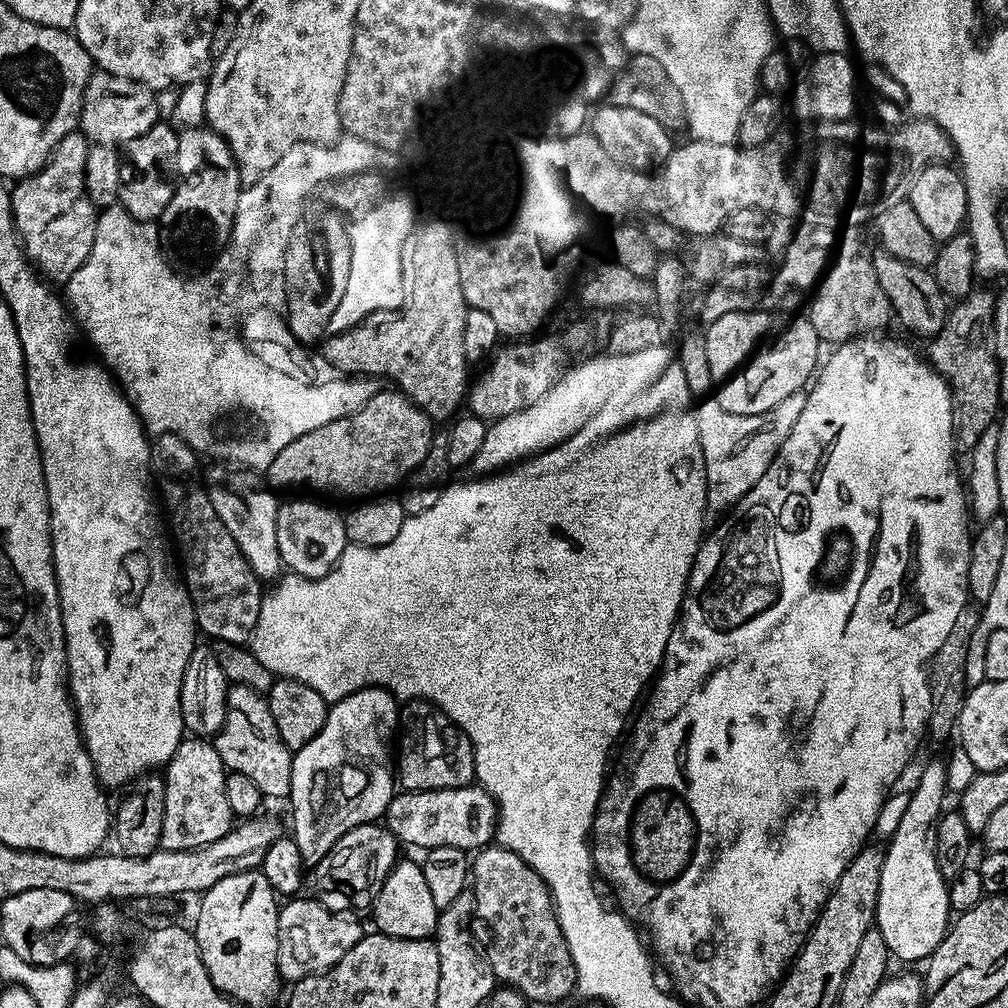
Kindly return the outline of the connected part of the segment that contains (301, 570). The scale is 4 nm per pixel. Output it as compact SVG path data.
M319 499L288 500L276 509L278 526L278 550L281 565L289 573L317 580L326 575L338 562L348 547L348 535L344 529L343 515L328 504L319 504Z

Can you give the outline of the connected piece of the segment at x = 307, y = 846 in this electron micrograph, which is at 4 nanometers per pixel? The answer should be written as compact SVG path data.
M363 688L345 700L329 707L322 730L309 744L295 749L290 770L290 803L292 832L290 838L298 846L305 865L315 866L332 853L332 847L350 830L379 821L387 813L392 797L398 791L398 776L394 771L394 737L402 712L398 701L387 688Z

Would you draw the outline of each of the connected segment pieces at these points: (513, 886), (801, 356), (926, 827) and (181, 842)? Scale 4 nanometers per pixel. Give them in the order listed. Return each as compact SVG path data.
M499 844L479 849L470 862L470 880L472 883L475 917L486 924L492 934L488 948L487 963L499 983L517 989L529 1003L556 1004L575 993L577 968L562 934L557 920L555 901L543 878L524 862L520 855Z
M759 310L730 312L711 321L706 335L714 398L730 410L730 414L762 414L774 410L778 402L801 391L805 387L803 384L807 385L813 379L821 363L820 335L800 314Z
M932 760L920 772L920 781L916 789L911 789L910 806L906 806L906 814L902 814L902 822L898 822L898 830L887 841L888 848L884 852L882 862L882 878L878 882L878 906L874 927L882 934L882 942L886 942L889 953L906 962L925 961L939 946L950 927L950 909L948 907L948 886L944 875L938 870L938 858L934 858L934 838L938 830L938 822L945 811L944 791L948 788L948 772L940 760Z
M185 738L162 772L166 810L162 818L160 848L165 852L190 852L225 836L234 827L234 817L226 802L228 772L215 743L208 738Z

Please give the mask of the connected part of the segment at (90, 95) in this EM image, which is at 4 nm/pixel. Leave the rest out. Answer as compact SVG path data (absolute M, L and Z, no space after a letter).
M99 70L93 71L86 82L78 128L92 144L123 146L138 138L138 134L146 134L160 119L153 89L146 85Z

